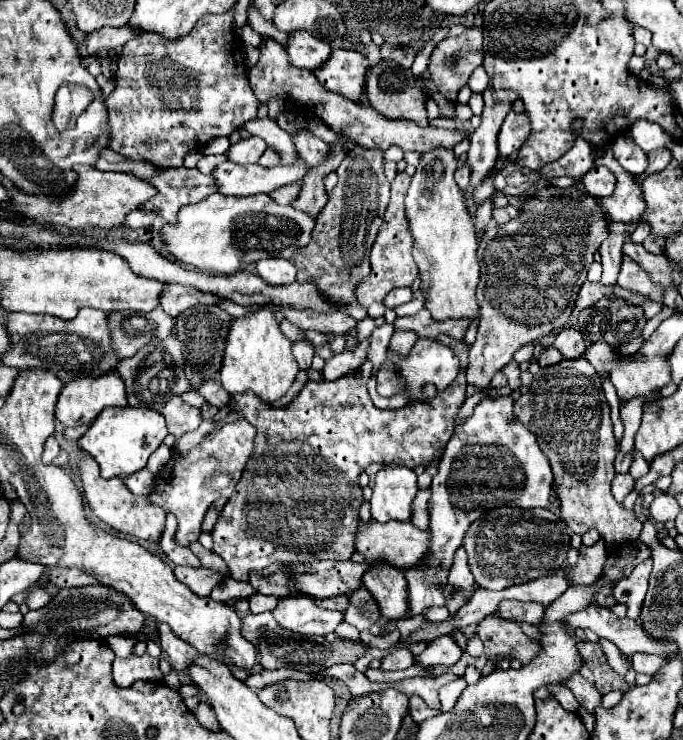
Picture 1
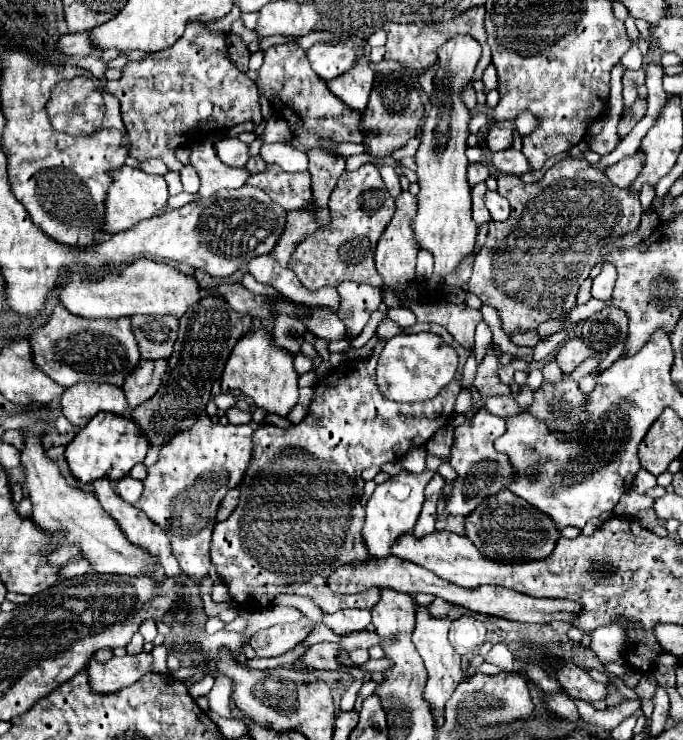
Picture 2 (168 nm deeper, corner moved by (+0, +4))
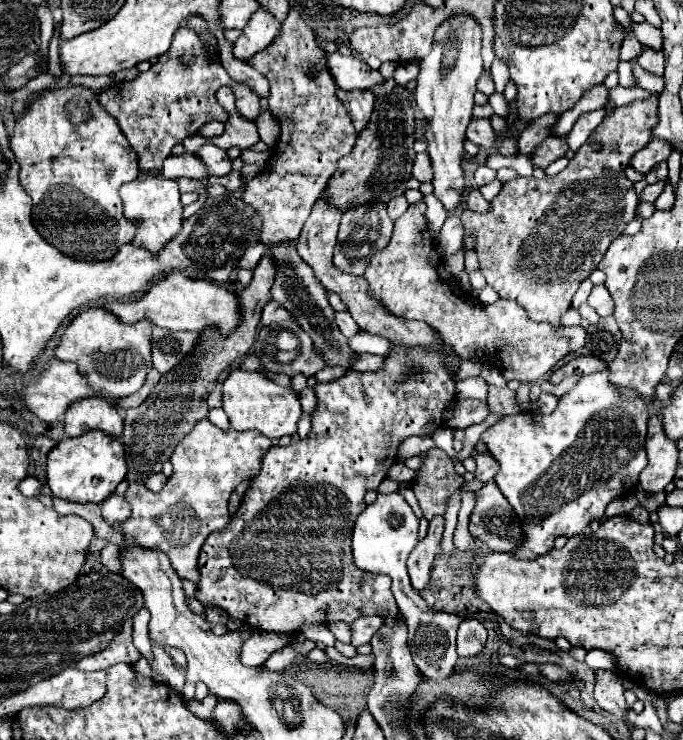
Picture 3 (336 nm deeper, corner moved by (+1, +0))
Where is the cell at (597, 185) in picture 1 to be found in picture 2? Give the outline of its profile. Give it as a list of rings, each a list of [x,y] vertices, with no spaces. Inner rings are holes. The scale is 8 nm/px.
[[[637,151],[637,153],[633,153],[633,155],[621,159],[619,163],[607,167],[607,169],[605,169],[605,175],[609,177],[611,183],[615,183],[617,187],[623,187],[623,189],[625,189],[627,185],[631,185],[631,183],[637,179],[637,173],[641,173],[641,169],[643,169],[643,159],[645,159],[645,157],[641,157],[641,151]]]

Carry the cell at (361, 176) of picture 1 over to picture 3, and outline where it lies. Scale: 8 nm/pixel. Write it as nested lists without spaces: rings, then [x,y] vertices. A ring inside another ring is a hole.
[[[364,203],[348,209],[342,215],[342,223],[338,231],[338,243],[334,249],[334,267],[350,275],[362,275],[372,255],[384,249],[384,245],[388,245],[392,237],[392,229],[394,229],[394,221],[388,217],[384,203]]]

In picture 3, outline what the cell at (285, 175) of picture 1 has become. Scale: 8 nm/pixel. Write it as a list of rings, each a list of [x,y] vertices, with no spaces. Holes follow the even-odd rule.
[[[184,153],[184,155],[170,155],[164,161],[162,167],[162,175],[168,179],[176,179],[176,177],[188,177],[194,181],[202,181],[208,179],[208,171],[206,165],[192,153]]]

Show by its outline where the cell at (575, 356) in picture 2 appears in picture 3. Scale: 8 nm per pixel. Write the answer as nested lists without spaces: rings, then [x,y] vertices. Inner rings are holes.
[[[574,355],[566,365],[562,365],[560,369],[556,369],[550,375],[550,381],[552,383],[560,383],[568,375],[590,375],[590,373],[598,373],[598,371],[604,371],[604,369],[606,369],[606,363],[600,361],[598,357]]]

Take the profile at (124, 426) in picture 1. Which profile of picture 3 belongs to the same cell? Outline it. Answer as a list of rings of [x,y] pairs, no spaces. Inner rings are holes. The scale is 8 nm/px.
[[[88,431],[76,439],[60,441],[48,453],[48,485],[52,493],[74,503],[102,503],[128,475],[124,445],[106,433]]]

